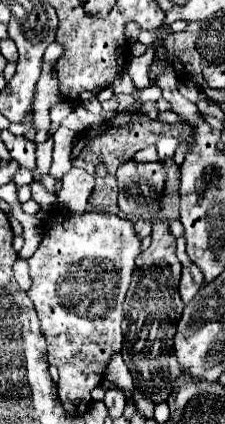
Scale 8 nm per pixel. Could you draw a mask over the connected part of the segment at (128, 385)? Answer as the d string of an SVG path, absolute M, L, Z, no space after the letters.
M121 355L113 357L113 361L109 361L109 367L107 367L105 379L111 381L111 383L115 383L117 387L121 387L123 393L125 393L127 397L131 397L135 385L133 385L131 373L129 373L129 369L127 369L127 365L125 365L125 361L123 361Z

